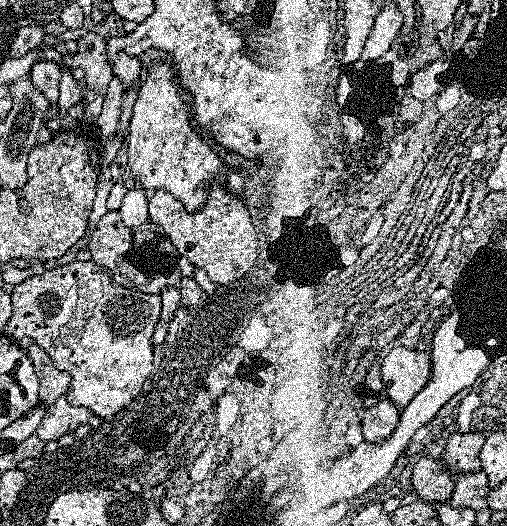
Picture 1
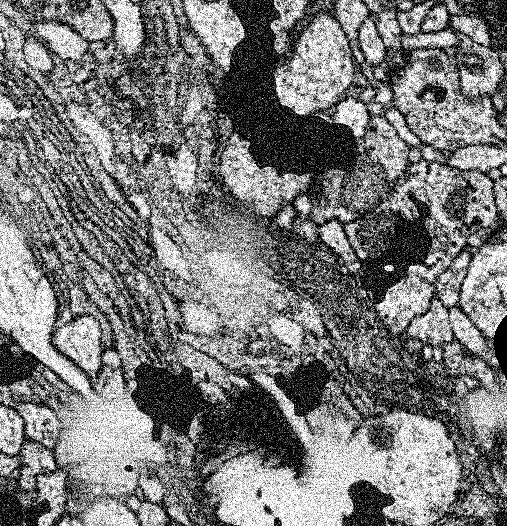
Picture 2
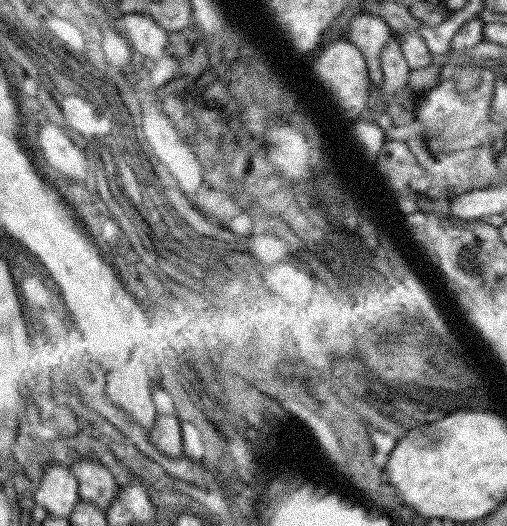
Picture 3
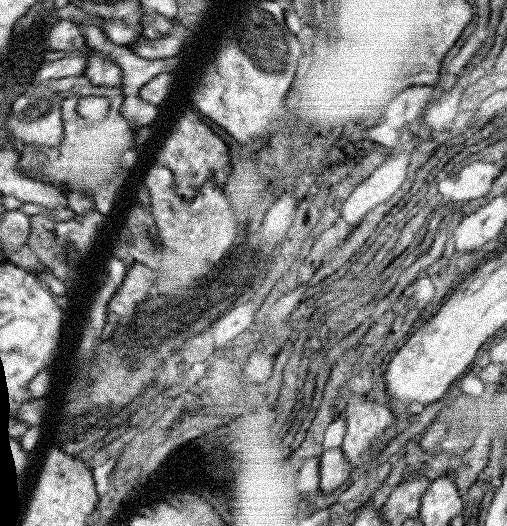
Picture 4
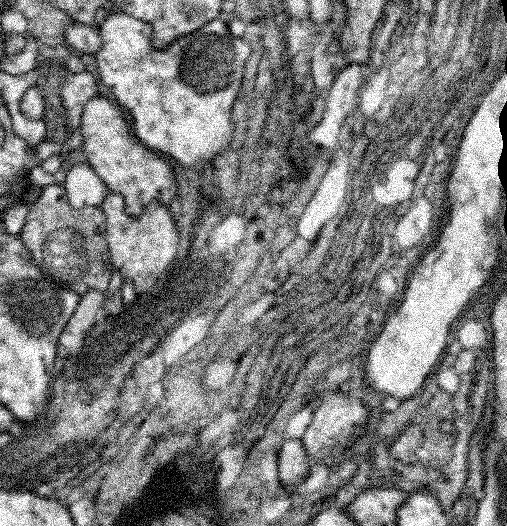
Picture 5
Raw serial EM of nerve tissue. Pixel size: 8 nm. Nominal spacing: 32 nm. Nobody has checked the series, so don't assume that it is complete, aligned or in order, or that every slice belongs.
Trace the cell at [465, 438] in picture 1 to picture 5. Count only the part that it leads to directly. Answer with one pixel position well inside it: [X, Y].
[376, 509]

